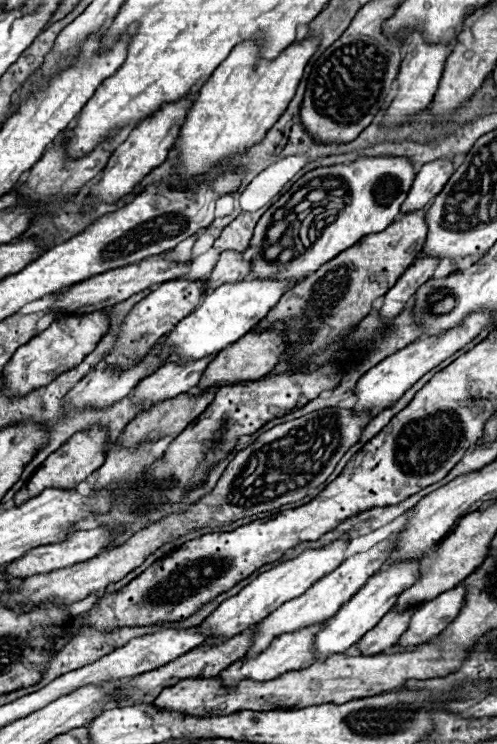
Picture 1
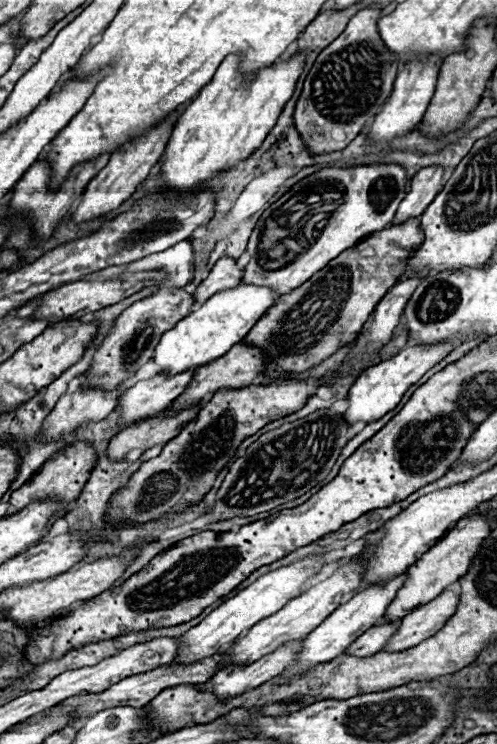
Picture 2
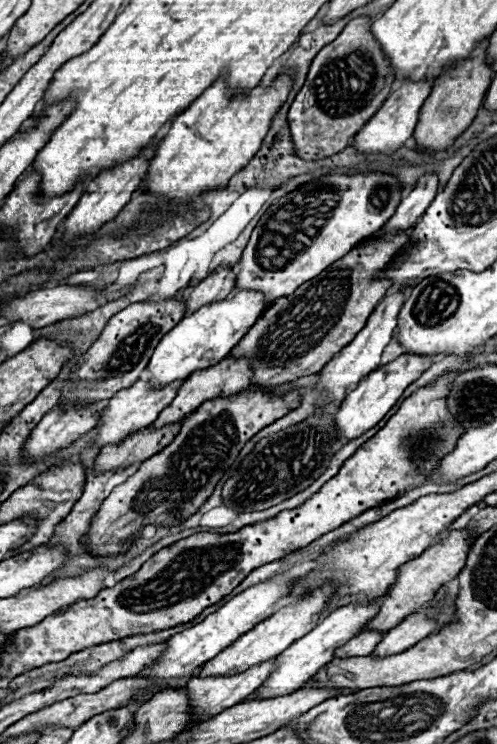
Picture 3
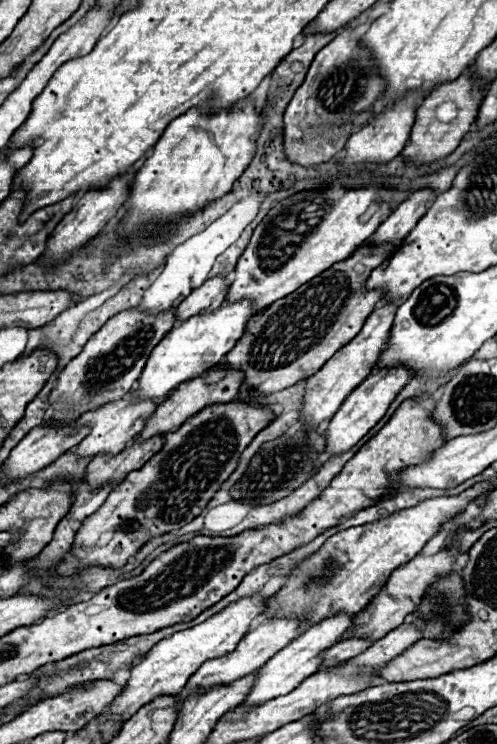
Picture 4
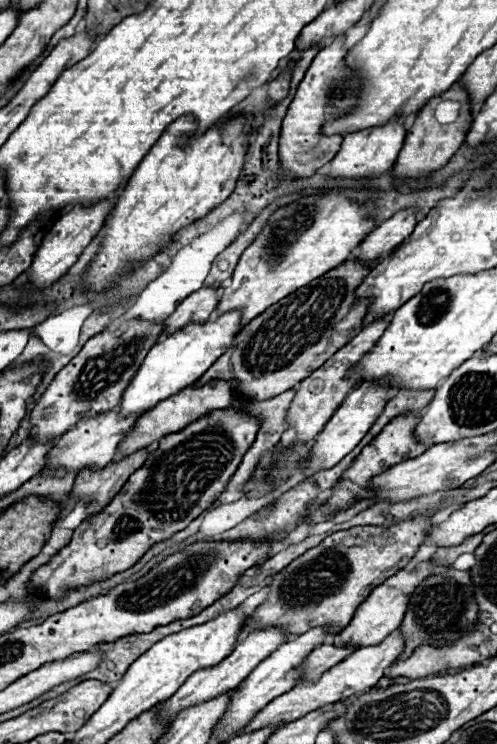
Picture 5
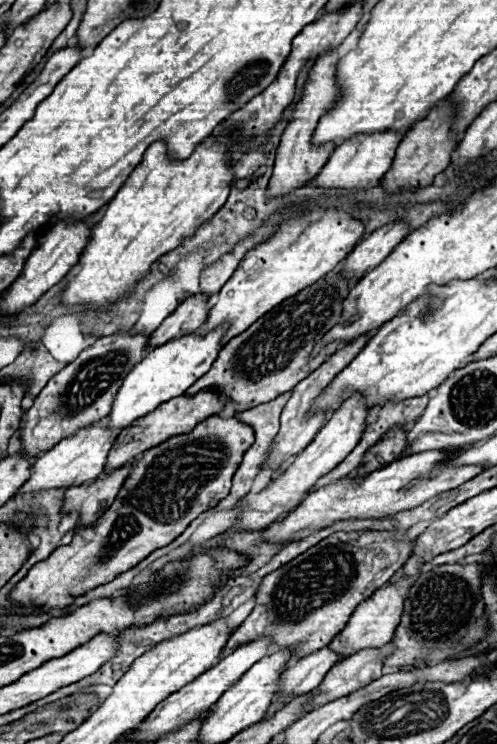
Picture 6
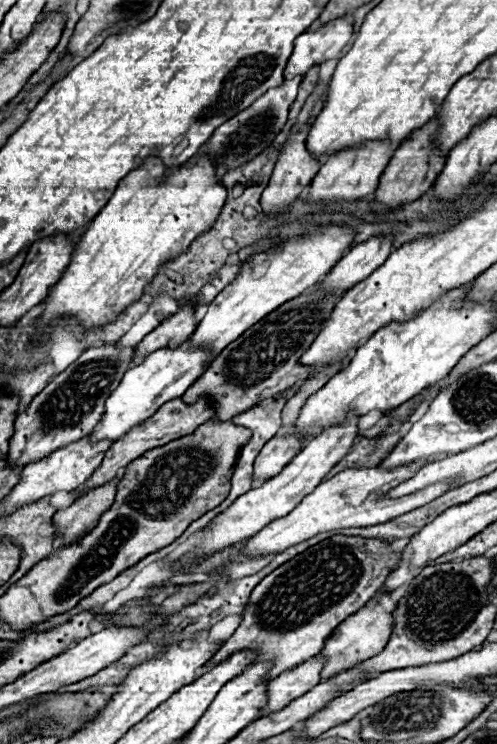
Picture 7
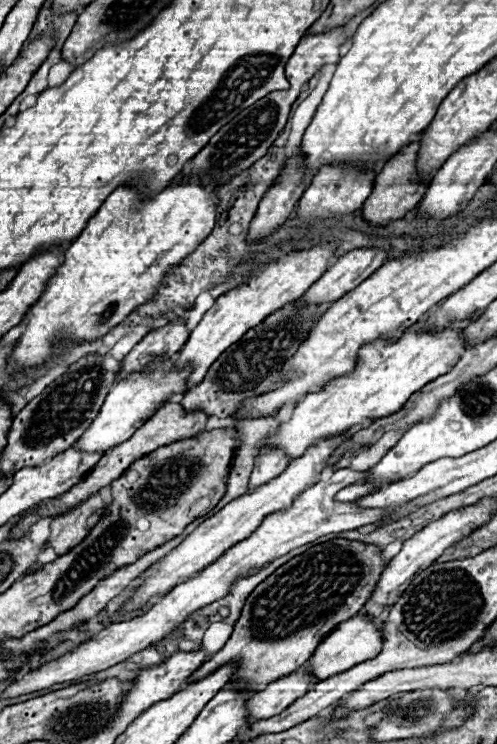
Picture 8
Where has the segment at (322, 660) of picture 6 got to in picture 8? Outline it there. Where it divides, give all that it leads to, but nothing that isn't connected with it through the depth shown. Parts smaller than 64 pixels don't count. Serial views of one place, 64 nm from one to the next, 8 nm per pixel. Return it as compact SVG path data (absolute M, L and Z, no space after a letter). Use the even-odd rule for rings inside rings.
M308 666L298 668L290 676L282 676L282 680L274 680L274 684L268 684L266 690L258 692L248 702L250 724L282 712L282 708L288 708L298 696L308 692L310 684L316 684L316 678Z

